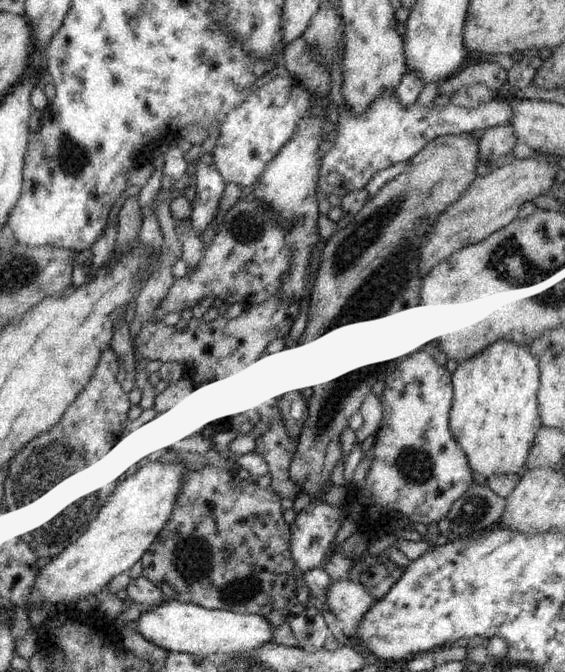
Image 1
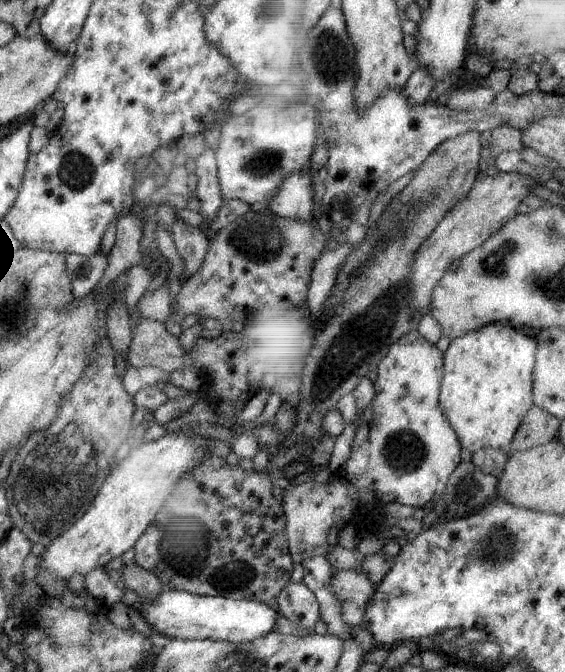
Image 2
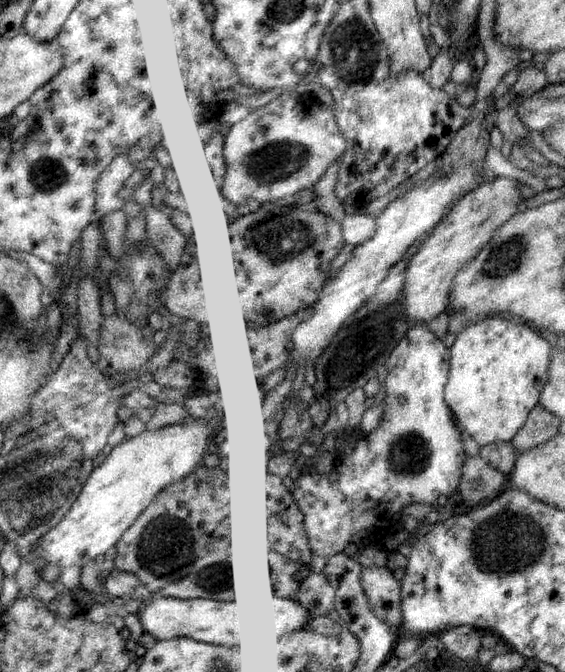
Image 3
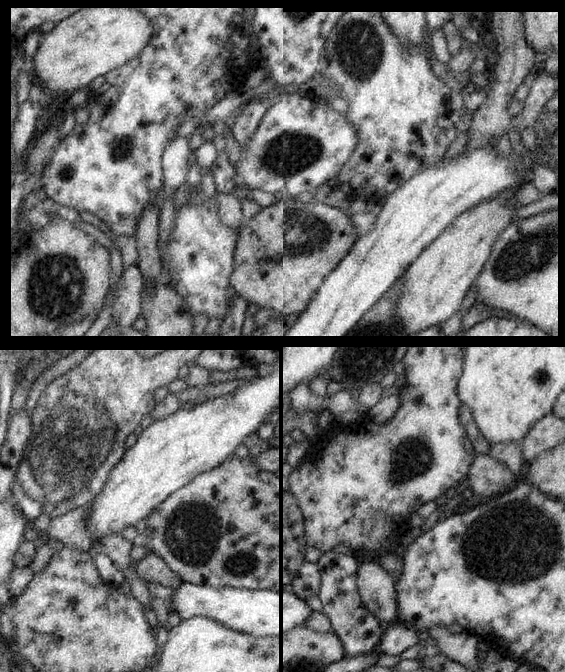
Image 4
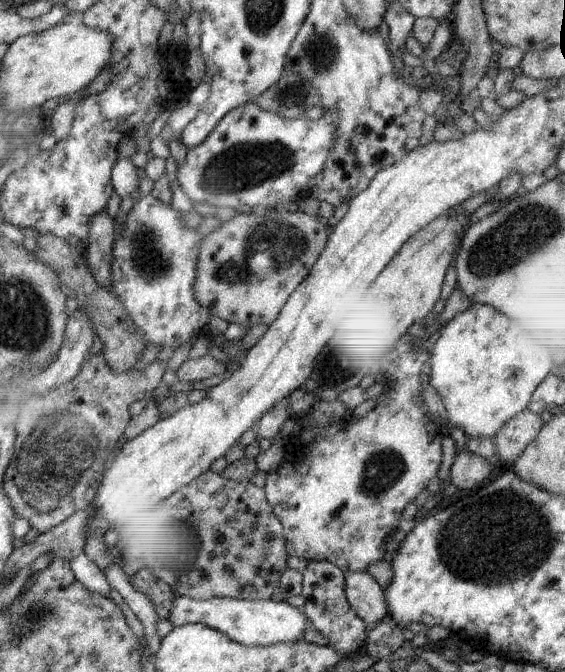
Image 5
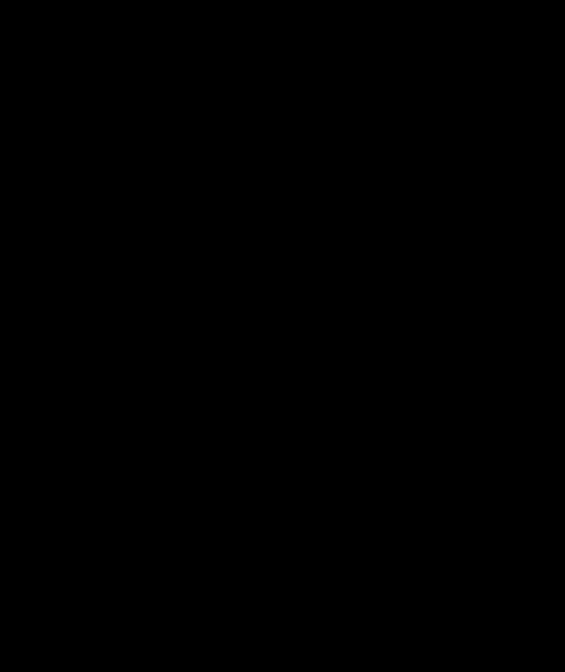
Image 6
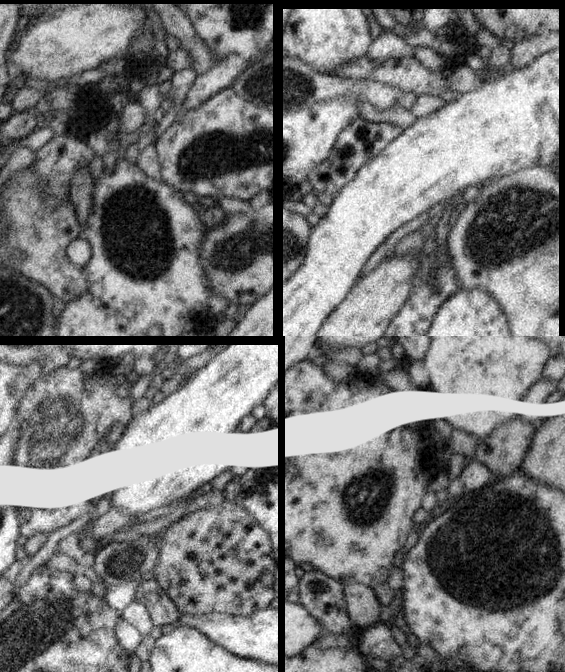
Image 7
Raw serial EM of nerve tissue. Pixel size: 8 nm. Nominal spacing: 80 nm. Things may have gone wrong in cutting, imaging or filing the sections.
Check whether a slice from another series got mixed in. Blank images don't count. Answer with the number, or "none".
none

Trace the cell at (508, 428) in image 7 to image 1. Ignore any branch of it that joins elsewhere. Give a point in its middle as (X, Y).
(551, 445)

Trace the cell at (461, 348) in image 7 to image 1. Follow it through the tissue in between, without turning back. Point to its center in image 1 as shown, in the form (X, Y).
(496, 415)

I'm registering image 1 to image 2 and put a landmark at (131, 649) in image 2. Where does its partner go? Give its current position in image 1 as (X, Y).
(137, 662)

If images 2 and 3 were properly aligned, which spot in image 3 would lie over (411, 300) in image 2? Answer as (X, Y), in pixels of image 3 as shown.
(421, 298)

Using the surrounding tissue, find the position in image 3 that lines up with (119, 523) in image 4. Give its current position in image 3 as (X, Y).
(88, 542)

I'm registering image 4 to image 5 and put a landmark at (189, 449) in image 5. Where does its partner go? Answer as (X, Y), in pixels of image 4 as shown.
(207, 437)

